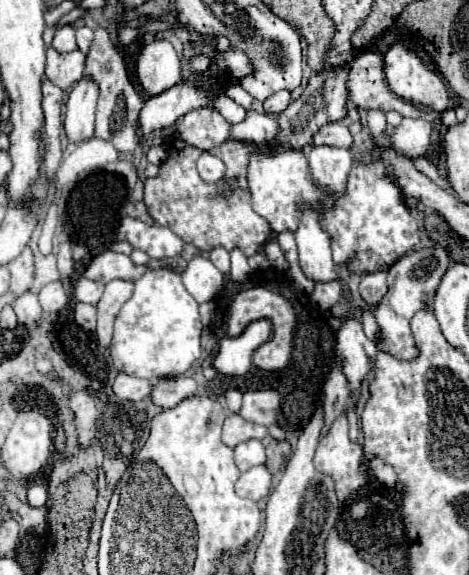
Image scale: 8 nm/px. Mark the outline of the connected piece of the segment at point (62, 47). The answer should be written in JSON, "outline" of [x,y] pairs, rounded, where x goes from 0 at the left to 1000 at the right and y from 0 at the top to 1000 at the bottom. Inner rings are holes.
{"outline":[[[156,47],[124,50],[111,71],[111,82],[128,92],[145,92],[162,87],[160,50]]]}

